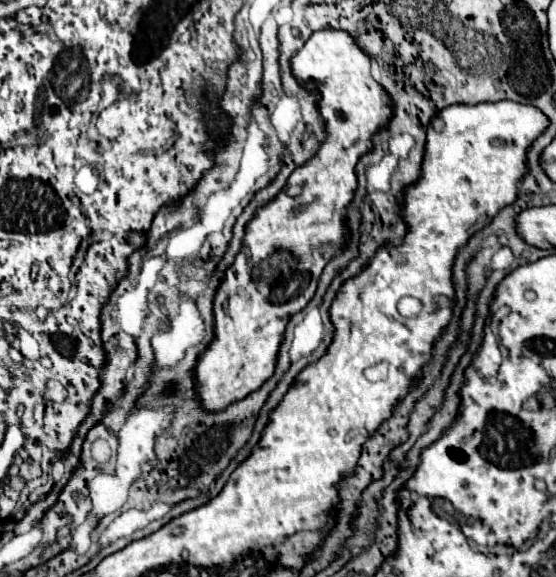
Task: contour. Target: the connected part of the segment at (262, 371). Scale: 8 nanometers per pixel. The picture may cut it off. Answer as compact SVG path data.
M324 29L310 35L302 49L290 59L292 75L308 91L318 91L318 111L326 123L328 137L318 147L316 155L302 167L296 167L286 181L284 191L280 191L270 203L256 209L254 217L244 227L242 249L238 251L234 263L226 269L220 291L216 291L214 313L214 339L206 351L196 359L194 367L194 393L204 411L222 411L230 403L244 399L248 393L256 391L272 373L282 341L284 327L290 315L302 311L306 303L314 297L318 277L324 265L336 255L346 243L344 209L350 205L356 189L356 161L372 147L372 135L376 129L384 127L392 115L392 103L388 93L370 75L370 57L354 43L354 39L336 29Z

